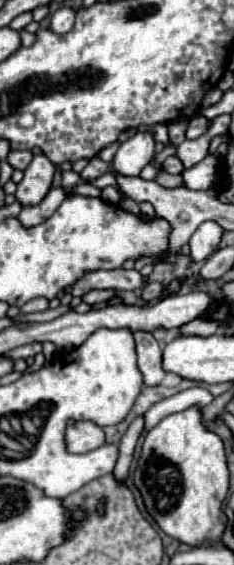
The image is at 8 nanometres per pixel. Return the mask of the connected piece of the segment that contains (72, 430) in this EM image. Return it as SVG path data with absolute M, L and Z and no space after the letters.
M74 422L66 428L66 448L72 454L86 454L104 444L104 430L94 422Z

